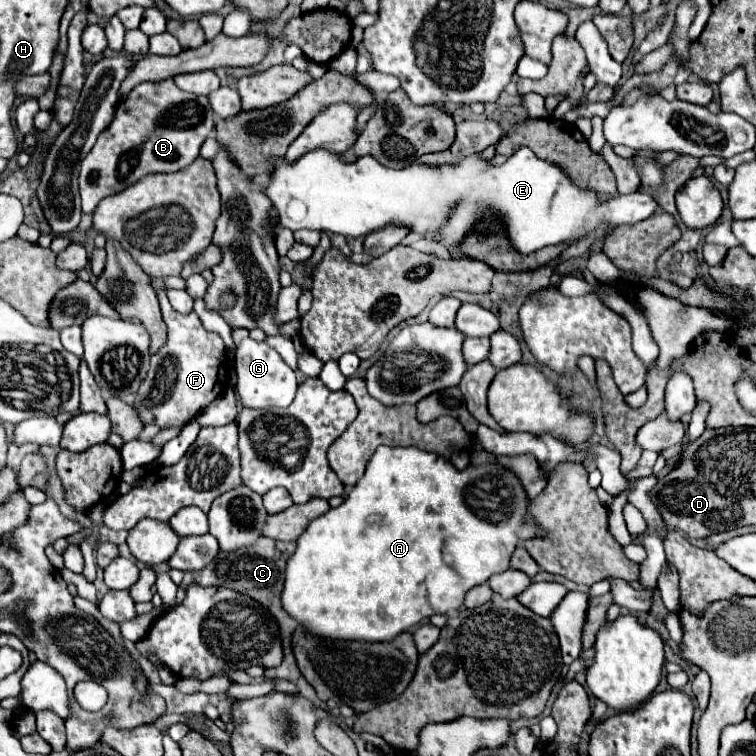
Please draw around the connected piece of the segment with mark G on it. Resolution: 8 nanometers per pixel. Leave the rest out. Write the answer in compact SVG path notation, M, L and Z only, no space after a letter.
M243 338L237 344L235 352L235 370L237 370L237 394L247 408L287 408L297 390L295 372L283 362L283 358L265 342L255 342L253 338Z

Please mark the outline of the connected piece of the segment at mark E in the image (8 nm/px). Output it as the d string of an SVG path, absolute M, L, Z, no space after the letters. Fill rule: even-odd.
M529 148L517 150L501 166L491 166L487 160L475 154L465 158L457 166L421 166L415 162L403 170L385 168L371 156L363 156L347 164L339 158L339 154L333 154L327 150L313 150L293 164L287 164L285 160L277 160L273 176L271 176L271 184L265 188L265 194L269 196L271 204L279 210L281 226L291 230L301 230L301 228L325 230L333 234L343 234L347 238L349 236L357 238L357 236L367 236L369 232L389 224L401 224L415 232L425 234L427 240L433 240L435 232L441 230L441 244L447 246L449 250L457 250L457 244L469 234L469 230L477 222L481 222L481 216L489 210L501 216L513 246L521 254L531 254L551 244L581 240L599 224L607 224L609 228L615 228L621 224L637 224L659 210L657 200L641 192L633 192L627 196L617 194L609 198L607 202L597 202L595 192L579 190L577 186L573 186L569 176L565 176L565 172L559 166L545 164L545 160L539 160ZM453 204L457 204L457 210L445 222L445 212Z

